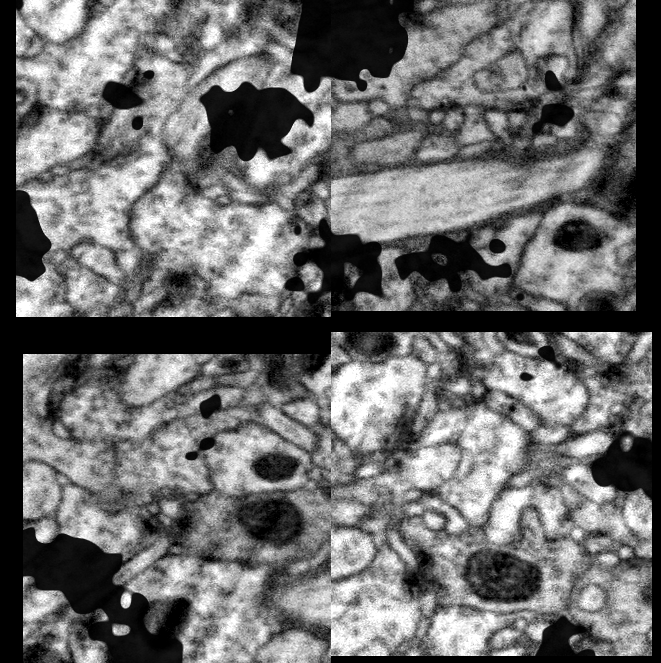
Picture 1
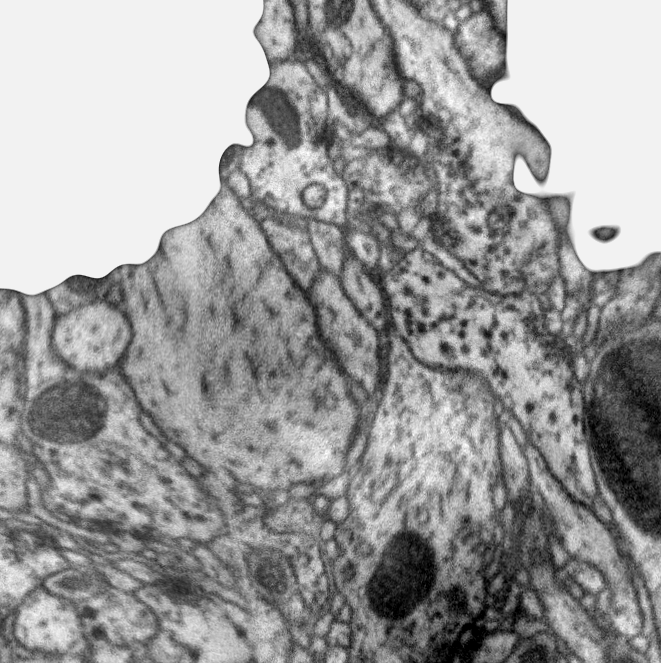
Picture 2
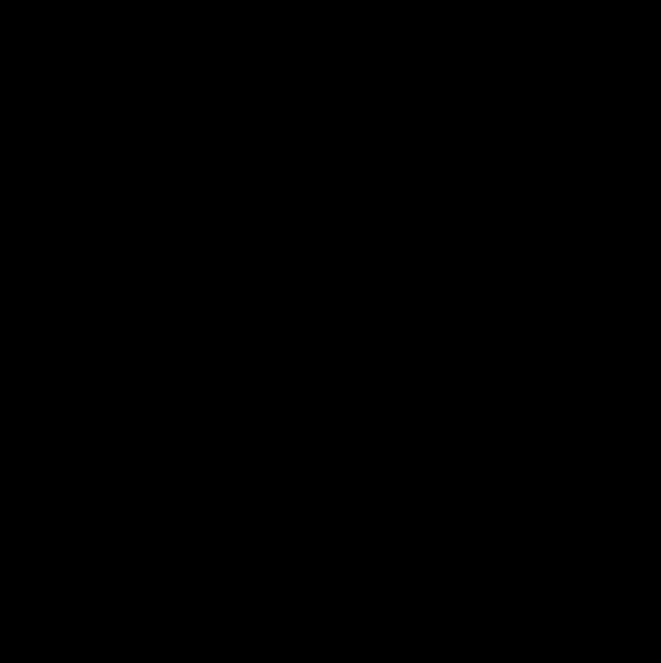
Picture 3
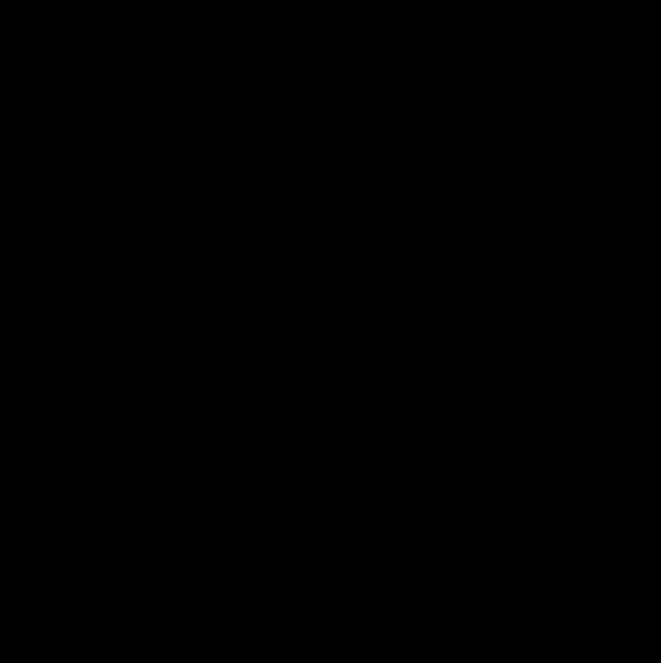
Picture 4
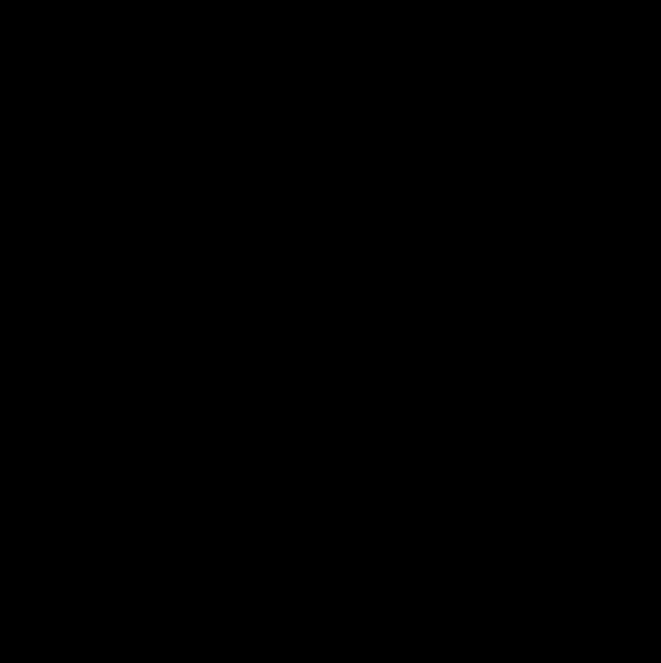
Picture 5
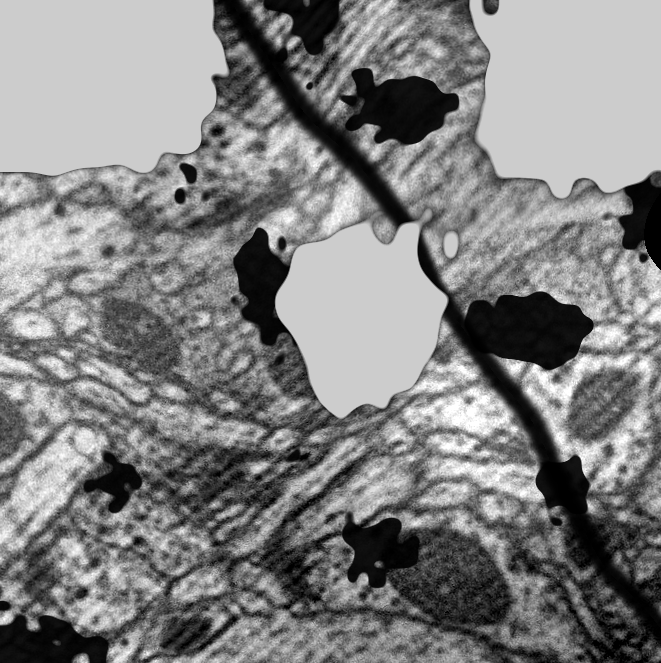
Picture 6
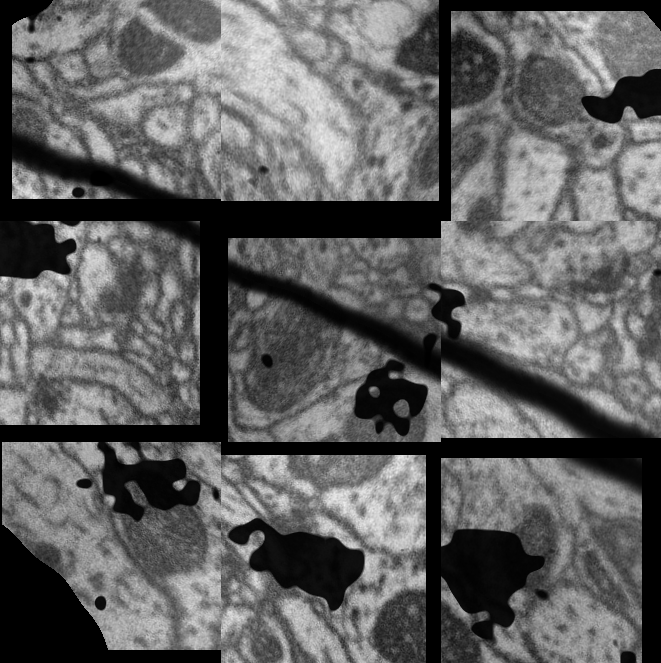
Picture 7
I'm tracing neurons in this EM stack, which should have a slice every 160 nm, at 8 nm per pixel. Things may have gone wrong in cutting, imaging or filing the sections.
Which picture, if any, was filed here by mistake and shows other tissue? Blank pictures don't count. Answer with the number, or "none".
1

